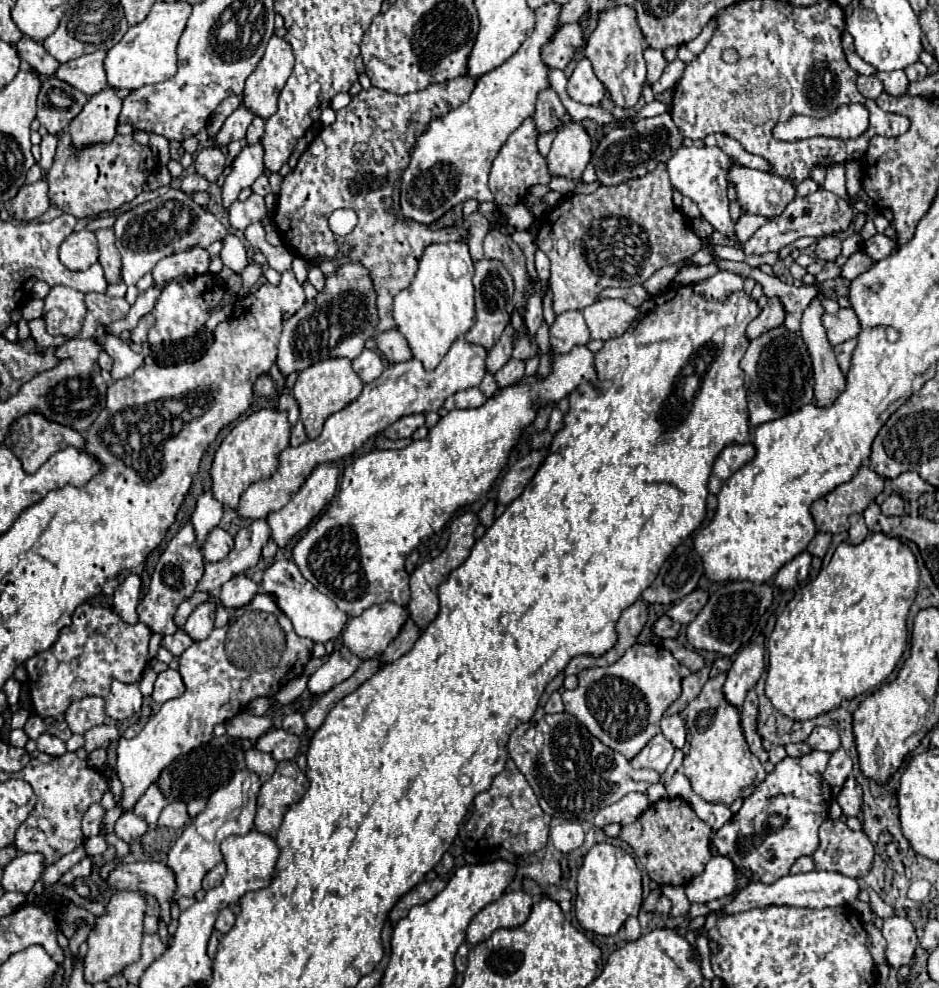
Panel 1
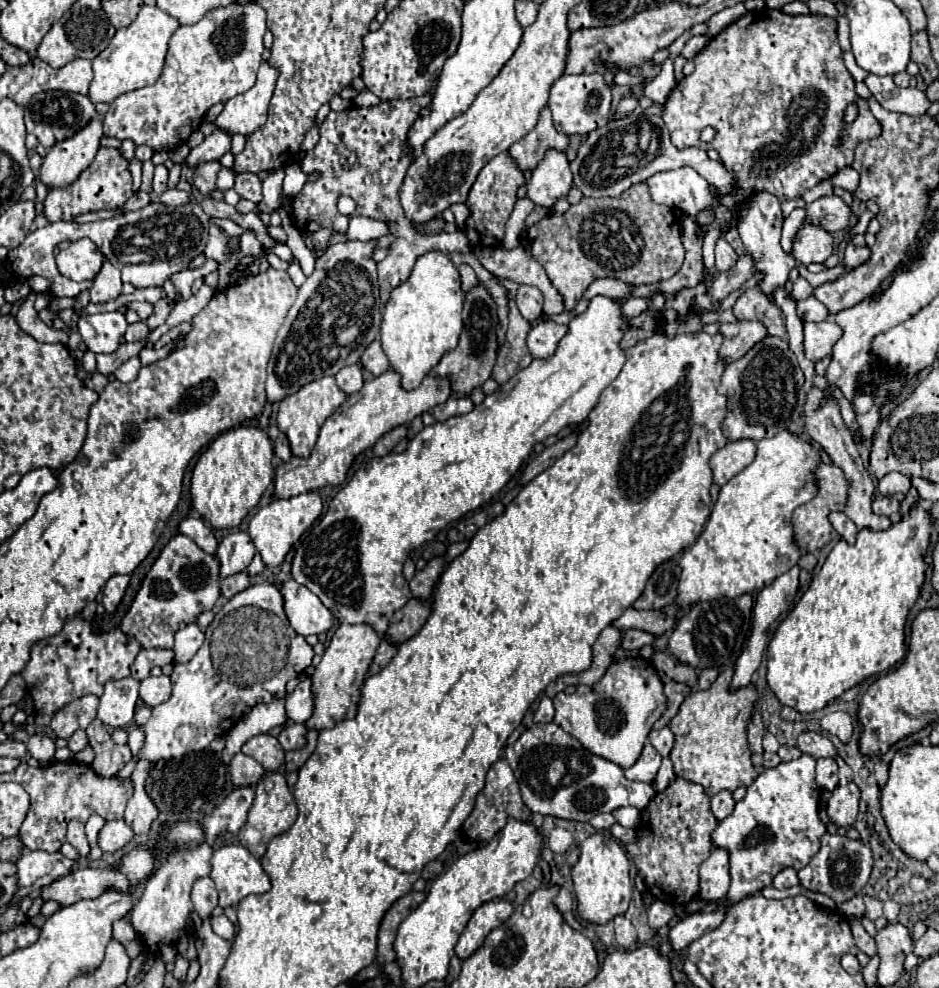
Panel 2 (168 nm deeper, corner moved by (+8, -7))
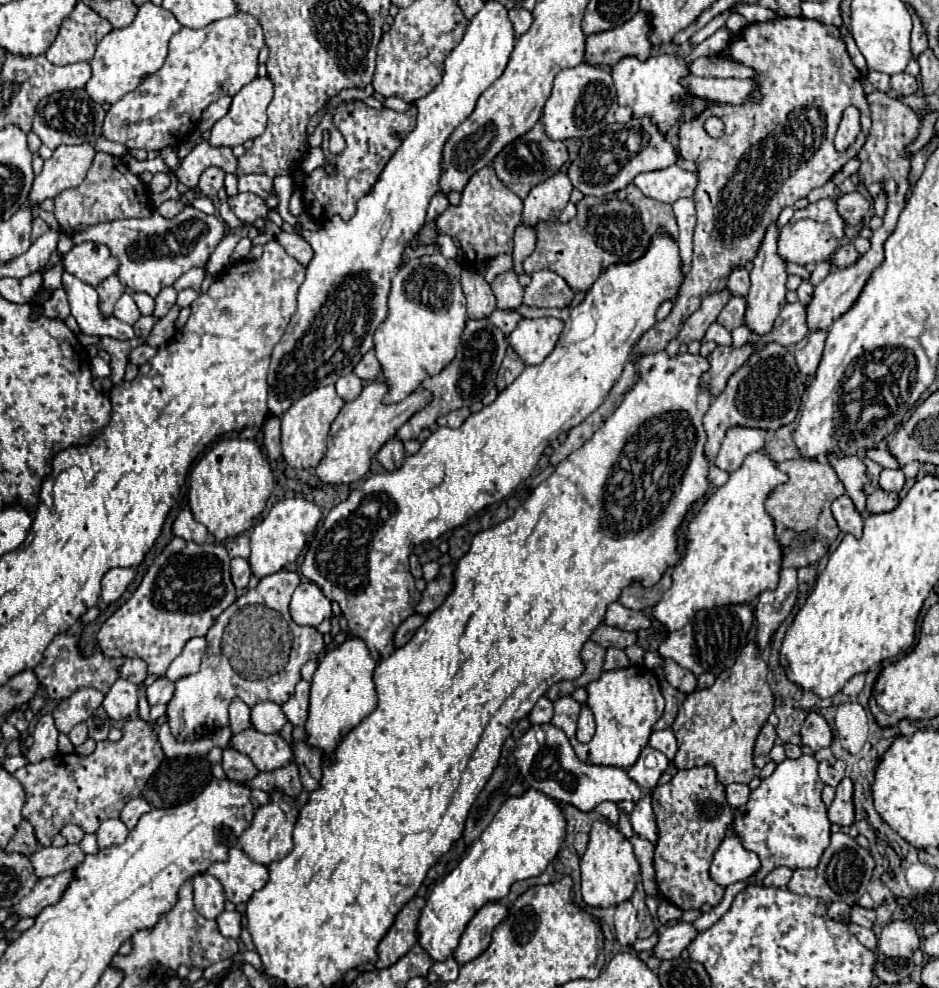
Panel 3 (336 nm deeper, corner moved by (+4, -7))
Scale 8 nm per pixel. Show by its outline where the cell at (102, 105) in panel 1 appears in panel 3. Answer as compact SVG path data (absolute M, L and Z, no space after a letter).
M81 144L81 146L59 146L49 160L45 160L45 166L39 176L35 176L33 188L29 192L29 206L35 208L47 198L59 196L67 188L79 186L83 182L91 162L93 162L95 150L93 144Z

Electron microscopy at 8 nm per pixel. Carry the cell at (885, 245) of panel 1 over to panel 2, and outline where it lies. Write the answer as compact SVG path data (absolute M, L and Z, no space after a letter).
M847 244L847 250L845 250L845 258L843 258L843 262L845 262L845 266L847 268L857 268L857 266L861 266L863 262L867 262L871 258L871 248L869 246L863 246L863 248L857 248L857 246L853 246L853 244Z

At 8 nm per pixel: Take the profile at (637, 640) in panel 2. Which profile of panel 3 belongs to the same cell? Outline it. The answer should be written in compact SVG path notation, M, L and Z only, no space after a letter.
M599 624L593 632L591 632L591 640L597 642L603 648L627 648L631 644L635 644L635 634L633 632L625 632L607 624Z

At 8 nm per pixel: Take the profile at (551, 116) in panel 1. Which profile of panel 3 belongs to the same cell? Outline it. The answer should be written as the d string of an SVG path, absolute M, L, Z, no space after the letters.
M537 122L527 134L519 136L517 140L513 140L511 144L507 144L491 162L497 178L513 192L517 194L521 200L527 198L529 190L541 182L545 182L547 178L551 178L553 174L559 172L559 168L567 162L569 154L563 142L559 140L551 140L547 138L547 134L543 134L543 124Z

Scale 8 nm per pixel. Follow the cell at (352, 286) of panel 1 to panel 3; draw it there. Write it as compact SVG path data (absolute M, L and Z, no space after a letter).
M485 2L483 10L469 22L467 32L459 46L447 56L445 72L441 84L429 92L427 96L415 102L417 106L417 126L403 140L397 152L391 156L383 172L379 174L373 188L357 202L357 214L351 220L341 220L333 216L325 222L319 232L305 232L297 226L299 234L313 246L315 256L307 266L305 282L297 292L297 312L293 314L281 342L273 350L271 368L267 376L269 396L267 406L273 416L281 416L293 402L297 402L303 394L309 394L315 388L335 384L343 374L353 372L355 364L361 360L365 352L373 348L373 334L387 316L387 296L391 288L391 278L403 260L403 250L409 240L417 236L421 226L425 224L429 200L439 192L441 178L441 158L443 146L453 130L473 112L477 98L485 88L489 88L505 70L509 56L515 46L513 26L507 18L507 8L499 2Z

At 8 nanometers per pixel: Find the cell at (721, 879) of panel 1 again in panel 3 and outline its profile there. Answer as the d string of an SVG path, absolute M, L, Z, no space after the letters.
M729 834L717 848L709 874L719 886L725 888L733 882L751 878L759 868L761 868L759 856L755 852L745 850L737 834Z

